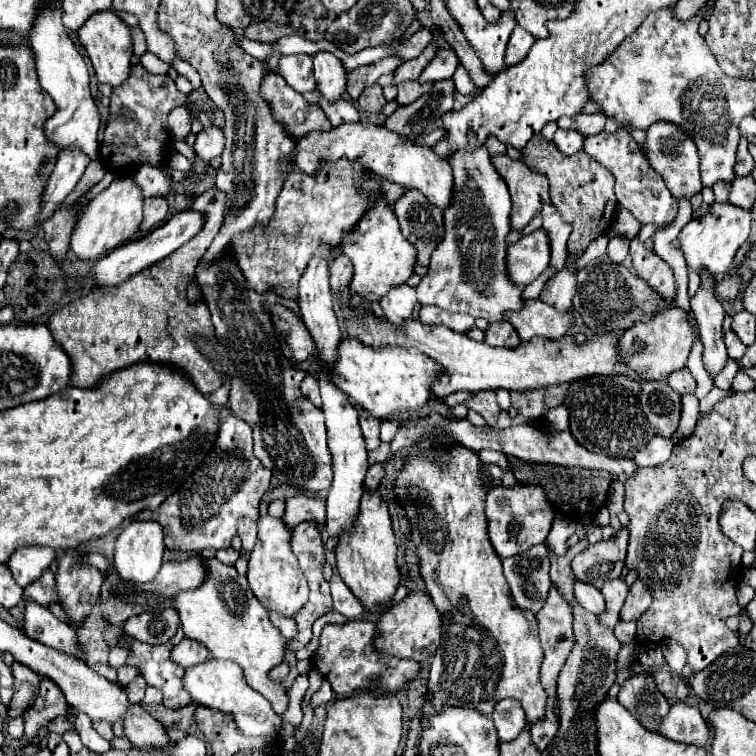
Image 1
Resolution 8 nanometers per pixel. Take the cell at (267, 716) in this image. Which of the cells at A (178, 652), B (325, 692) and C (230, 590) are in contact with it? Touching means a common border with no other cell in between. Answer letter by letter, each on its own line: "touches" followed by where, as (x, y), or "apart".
A: touches (197, 665)
B: apart
C: touches (249, 685)

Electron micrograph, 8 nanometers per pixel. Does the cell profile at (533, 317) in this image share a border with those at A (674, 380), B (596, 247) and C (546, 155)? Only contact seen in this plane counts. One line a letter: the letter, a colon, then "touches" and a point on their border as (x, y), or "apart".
A: apart
B: apart
C: apart

